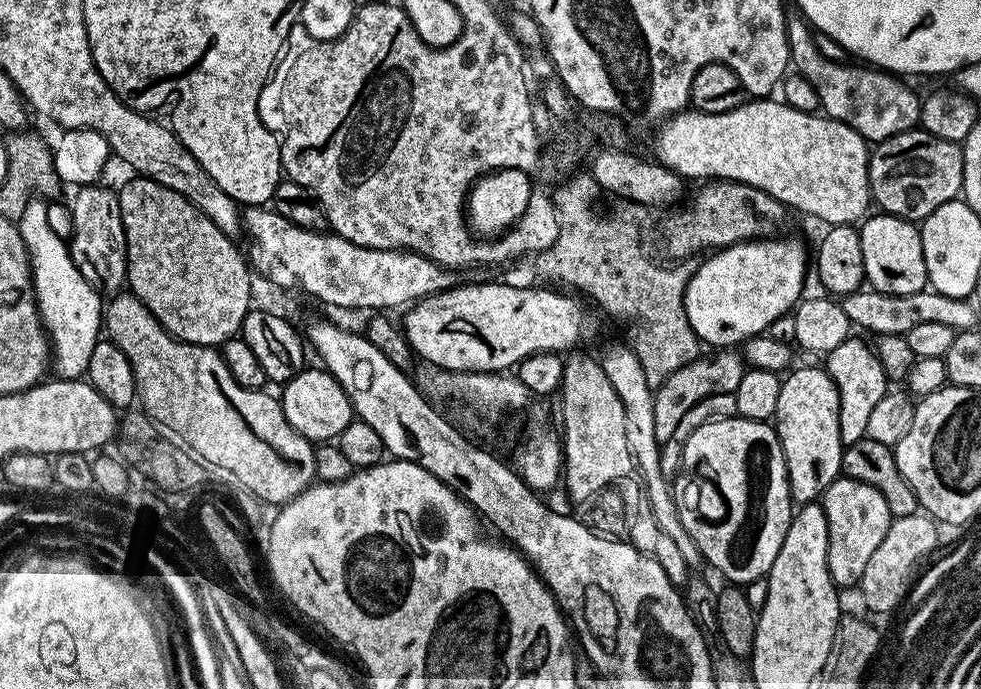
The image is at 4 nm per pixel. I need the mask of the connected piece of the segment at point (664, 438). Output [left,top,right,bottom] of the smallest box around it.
[653,350,746,445]

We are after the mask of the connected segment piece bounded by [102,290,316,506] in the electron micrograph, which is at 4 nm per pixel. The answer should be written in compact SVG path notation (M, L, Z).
M121 291L109 300L103 309L103 331L107 339L114 346L118 346L122 354L126 354L134 370L139 403L144 403L143 411L161 428L183 441L205 464L230 470L238 477L241 489L265 505L283 506L312 487L316 480L316 448L313 441L298 434L298 430L294 430L294 426L286 422L284 408L275 395L272 397L268 390L243 388L234 378L234 374L230 374L223 355L215 347L207 344L186 344L176 339L131 291Z

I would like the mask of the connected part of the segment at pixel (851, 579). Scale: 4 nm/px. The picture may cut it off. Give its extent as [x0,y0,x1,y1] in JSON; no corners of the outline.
[822,475,894,589]

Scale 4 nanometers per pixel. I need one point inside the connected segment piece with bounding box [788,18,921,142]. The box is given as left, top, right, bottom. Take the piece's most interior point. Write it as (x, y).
(881, 106)

